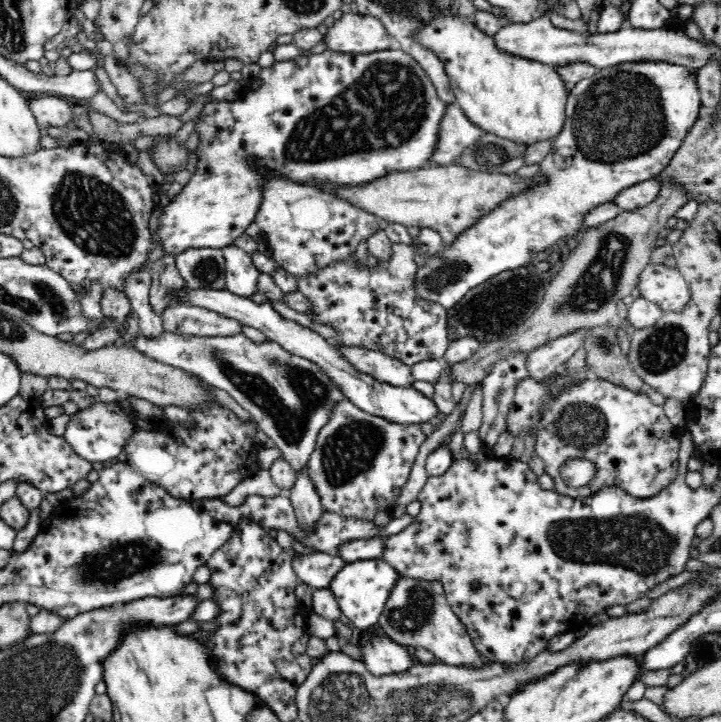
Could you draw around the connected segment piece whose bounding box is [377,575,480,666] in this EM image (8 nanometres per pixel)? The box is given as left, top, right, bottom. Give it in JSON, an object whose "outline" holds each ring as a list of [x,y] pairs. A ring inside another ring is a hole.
{"outline":[[[399,576],[380,615],[379,626],[396,644],[411,651],[426,648],[440,663],[450,666],[479,666],[480,653],[472,643],[466,627],[452,610],[445,595],[436,595],[428,580]]]}

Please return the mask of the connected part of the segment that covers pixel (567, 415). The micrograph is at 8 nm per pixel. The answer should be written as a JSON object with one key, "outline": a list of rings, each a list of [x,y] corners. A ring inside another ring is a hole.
{"outline":[[[599,377],[584,380],[572,384],[552,399],[538,425],[535,452],[544,461],[545,472],[554,481],[553,491],[558,494],[578,498],[590,496],[604,487],[616,486],[634,498],[644,499],[664,490],[678,476],[680,430],[669,421],[663,406],[657,405],[646,393],[630,391]],[[569,458],[586,458],[596,465],[596,474],[590,484],[572,488],[562,480],[560,467]]]}

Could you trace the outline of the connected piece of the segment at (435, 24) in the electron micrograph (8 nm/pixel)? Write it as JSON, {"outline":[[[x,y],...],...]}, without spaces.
{"outline":[[[444,10],[436,18],[428,20],[428,24],[424,24],[424,28],[420,28],[413,38],[434,51],[444,63],[446,74],[451,80],[451,89],[464,114],[484,132],[513,140],[518,144],[530,146],[540,140],[554,139],[564,126],[565,106],[569,93],[555,67],[504,52],[502,48],[496,47],[494,36],[484,35],[473,22],[462,23],[459,17],[453,11]]]}

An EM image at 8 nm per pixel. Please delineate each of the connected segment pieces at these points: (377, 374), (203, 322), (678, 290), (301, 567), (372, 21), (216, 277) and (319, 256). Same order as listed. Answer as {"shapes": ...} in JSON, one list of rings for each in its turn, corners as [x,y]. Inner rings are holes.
{"shapes":[[[[339,343],[336,347],[356,372],[368,374],[394,387],[404,389],[413,387],[415,379],[411,374],[411,367],[400,360],[375,349],[341,346]]],[[[170,305],[161,315],[165,331],[192,336],[232,336],[243,332],[242,324],[220,313],[188,305]]],[[[652,263],[644,268],[635,295],[658,305],[663,312],[680,312],[692,300],[690,284],[677,268]]],[[[318,551],[302,555],[295,552],[292,568],[302,585],[309,584],[314,589],[325,589],[330,586],[336,572],[340,572],[340,568],[344,568],[346,563],[334,553]]],[[[344,13],[324,36],[327,48],[348,54],[390,49],[390,36],[383,22],[370,15]]],[[[190,248],[176,255],[176,267],[188,289],[225,288],[226,264],[220,249]]],[[[272,173],[265,178],[261,192],[263,192],[263,199],[259,211],[255,214],[255,222],[270,252],[273,252],[275,262],[294,278],[312,276],[322,268],[326,268],[328,264],[354,258],[360,242],[367,241],[373,232],[380,229],[374,214],[366,212],[363,208],[356,208],[354,204],[342,200],[339,196],[326,194],[307,184],[293,183],[278,173]]]]}

